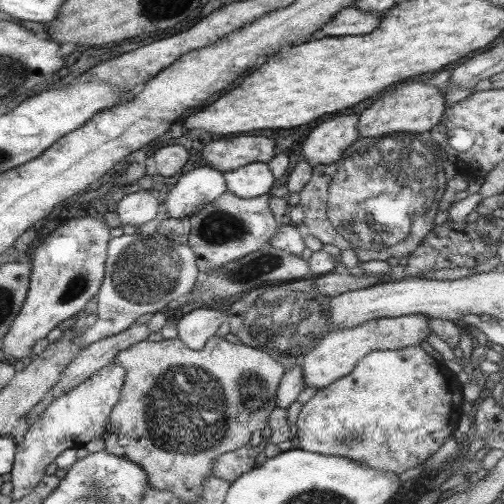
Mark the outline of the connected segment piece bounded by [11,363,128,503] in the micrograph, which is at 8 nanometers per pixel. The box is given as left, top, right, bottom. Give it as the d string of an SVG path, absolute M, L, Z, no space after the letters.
M115 363L108 364L96 376L84 381L72 392L66 393L62 398L52 403L50 408L38 418L38 422L32 425L25 439L19 445L16 466L11 472L11 481L15 484L14 495L12 497L14 503L18 503L26 498L26 496L33 494L37 486L41 484L42 479L49 474L48 466L54 464L58 460L58 456L62 452L66 452L66 448L82 448L88 442L96 440L96 438L103 438L106 432L108 432L108 425L114 414L114 409L117 408L118 403L121 401L123 388L126 385L126 374L128 372L122 366Z

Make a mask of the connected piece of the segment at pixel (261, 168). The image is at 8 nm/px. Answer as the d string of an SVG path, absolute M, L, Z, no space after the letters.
M253 162L240 169L225 172L228 180L228 192L242 198L256 198L272 192L275 176L270 172L269 163Z

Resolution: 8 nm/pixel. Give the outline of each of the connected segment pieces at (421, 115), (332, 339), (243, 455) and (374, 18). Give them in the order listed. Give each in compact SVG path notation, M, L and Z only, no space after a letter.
M423 78L407 79L360 113L359 129L361 138L382 137L401 132L428 133L443 116L445 112L442 88L430 85L428 82L426 84Z
M414 314L396 318L376 318L358 326L336 328L309 354L302 356L300 365L304 372L306 387L323 389L339 378L345 377L361 363L361 359L378 350L401 350L408 346L420 346L430 335L430 316Z
M263 439L258 446L248 444L241 449L222 454L215 462L214 475L222 481L233 483L242 474L257 466L257 457L268 443L269 441Z
M348 6L338 13L337 17L328 25L324 25L321 31L326 34L326 37L370 34L372 30L376 30L380 26L380 22L386 14L386 11L373 14Z

